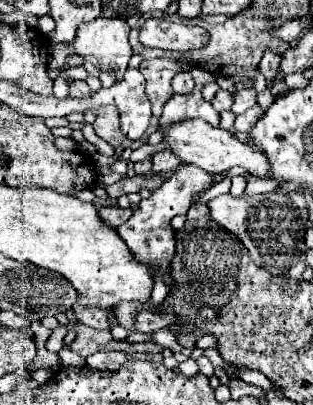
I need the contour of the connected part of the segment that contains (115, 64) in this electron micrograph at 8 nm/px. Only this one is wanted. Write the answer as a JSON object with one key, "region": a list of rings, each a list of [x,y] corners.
{"region":[[[96,18],[96,20],[80,26],[76,38],[70,42],[68,48],[64,44],[52,44],[48,66],[50,68],[64,68],[64,56],[66,54],[80,54],[80,56],[84,56],[84,60],[92,62],[98,70],[112,72],[112,74],[116,74],[116,80],[120,80],[120,78],[124,78],[124,70],[128,68],[128,60],[132,56],[132,48],[130,48],[130,42],[128,42],[128,32],[130,32],[130,26],[124,20]]]}

